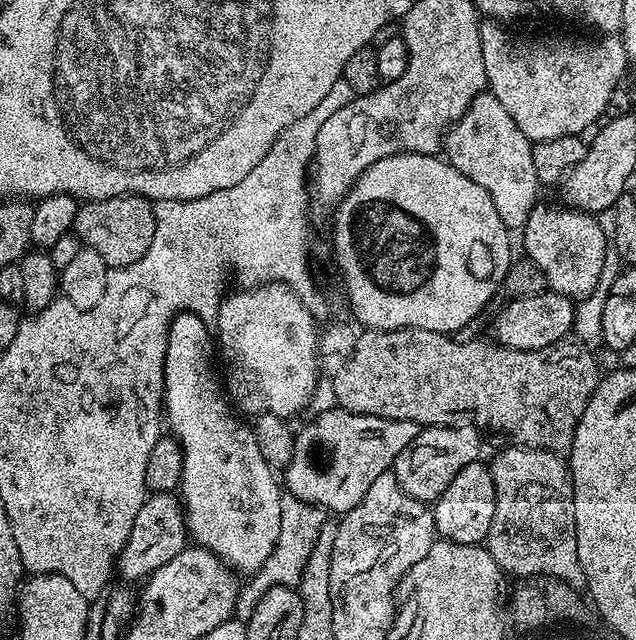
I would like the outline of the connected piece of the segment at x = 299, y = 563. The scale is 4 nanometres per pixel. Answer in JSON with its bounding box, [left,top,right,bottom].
[235,492,326,622]

